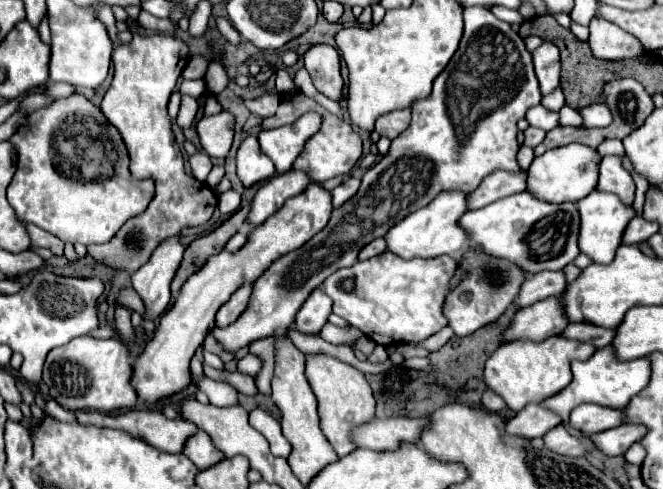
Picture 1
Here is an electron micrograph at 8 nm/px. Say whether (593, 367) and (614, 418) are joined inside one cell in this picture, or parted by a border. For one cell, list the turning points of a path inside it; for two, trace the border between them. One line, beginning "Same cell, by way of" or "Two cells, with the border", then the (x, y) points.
Two cells, with the border (563, 422), (568, 421), (570, 412), (575, 407), (578, 407), (580, 404), (592, 403), (600, 404), (600, 406), (607, 406), (608, 408), (625, 408)

